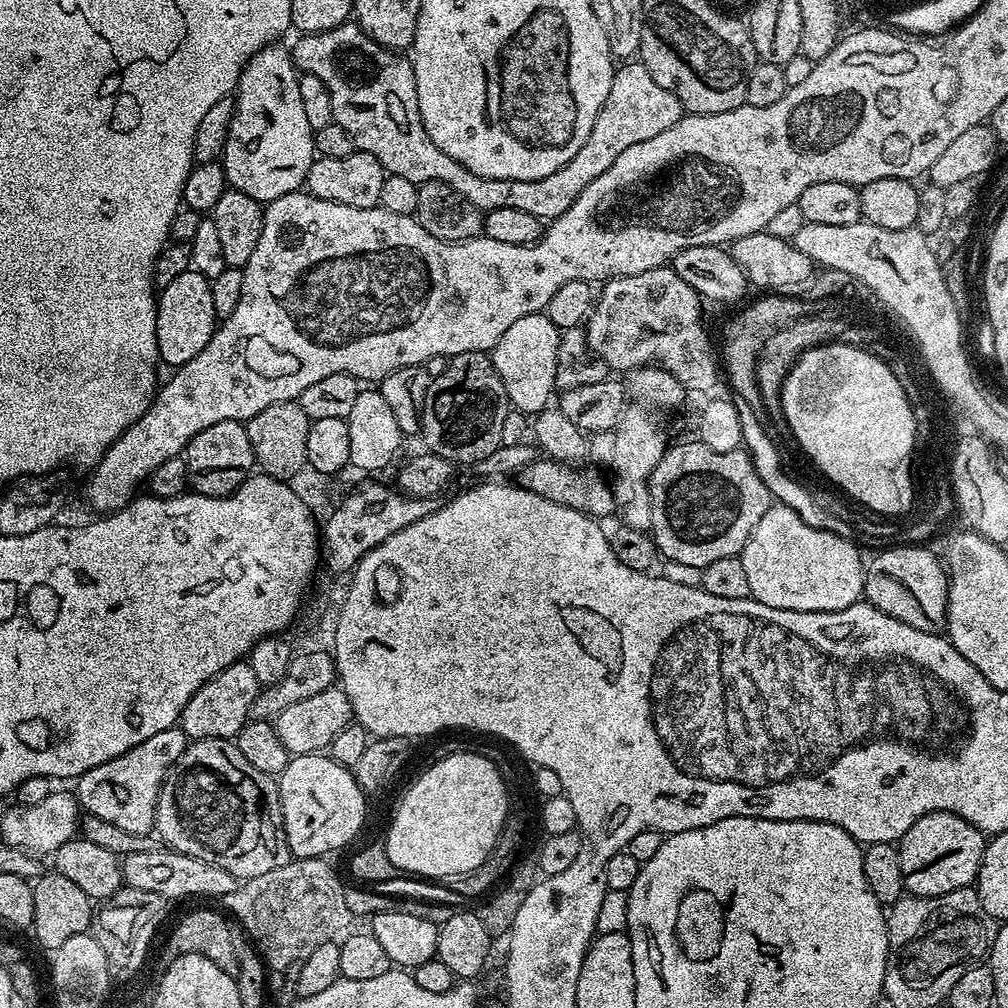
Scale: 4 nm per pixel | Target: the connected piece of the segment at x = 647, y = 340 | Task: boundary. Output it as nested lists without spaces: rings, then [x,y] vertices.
[[[670,266],[646,270],[633,276],[617,276],[609,279],[595,297],[592,313],[586,321],[588,349],[597,360],[608,365],[613,373],[627,374],[633,368],[656,365],[664,368],[689,392],[708,392],[722,380],[722,364],[718,359],[714,340],[704,329],[704,312],[700,309],[702,298],[693,288],[686,286],[682,278]]]

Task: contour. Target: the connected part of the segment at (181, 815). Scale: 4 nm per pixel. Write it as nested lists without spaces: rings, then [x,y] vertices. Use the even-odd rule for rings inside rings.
[[[206,738],[189,743],[182,758],[174,762],[164,785],[160,787],[154,832],[171,851],[210,862],[226,870],[240,882],[267,874],[293,859],[286,842],[279,783],[262,770],[250,766],[242,750],[238,750],[232,740]]]

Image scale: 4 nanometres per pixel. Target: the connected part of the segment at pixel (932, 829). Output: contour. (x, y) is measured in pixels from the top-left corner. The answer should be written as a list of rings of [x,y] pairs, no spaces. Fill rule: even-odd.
[[[927,812],[898,841],[902,882],[909,896],[941,896],[977,883],[985,833],[953,812]]]

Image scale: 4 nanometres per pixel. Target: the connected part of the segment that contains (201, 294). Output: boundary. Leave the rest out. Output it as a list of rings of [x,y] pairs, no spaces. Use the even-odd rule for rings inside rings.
[[[184,272],[159,293],[156,305],[156,341],[163,363],[179,366],[190,362],[190,358],[194,358],[194,354],[198,354],[206,346],[206,342],[210,342],[217,327],[212,285],[209,277],[201,272]]]

